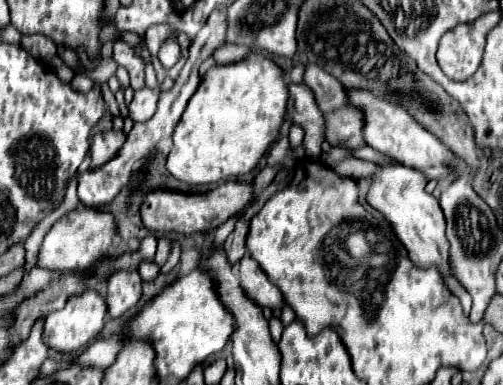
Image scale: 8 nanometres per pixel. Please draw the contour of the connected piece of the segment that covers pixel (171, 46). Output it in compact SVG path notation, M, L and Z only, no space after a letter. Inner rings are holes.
M171 35L162 43L162 47L160 47L160 51L158 51L156 57L160 59L160 63L162 63L166 69L170 69L170 67L174 67L174 63L178 63L181 57L181 51L176 35Z

